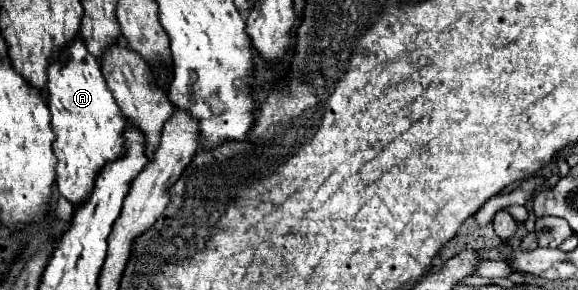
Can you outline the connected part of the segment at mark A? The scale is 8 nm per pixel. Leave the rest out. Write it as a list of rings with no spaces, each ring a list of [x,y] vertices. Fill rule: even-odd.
[[[76,39],[68,45],[68,53],[60,61],[48,67],[48,109],[52,115],[52,131],[56,133],[54,153],[58,157],[56,185],[62,197],[74,207],[86,201],[86,193],[94,187],[94,177],[106,161],[122,157],[122,129],[126,129],[126,117],[116,105],[100,63],[90,57],[86,45]]]

